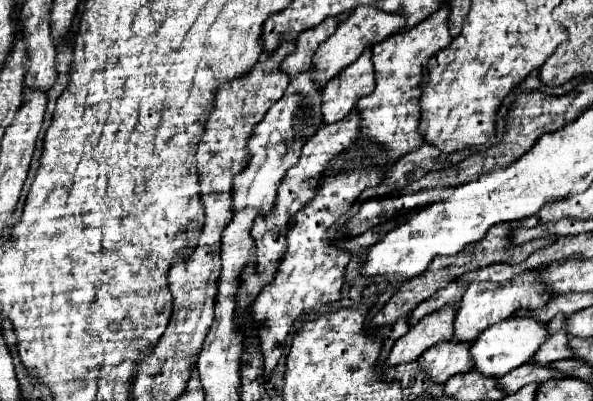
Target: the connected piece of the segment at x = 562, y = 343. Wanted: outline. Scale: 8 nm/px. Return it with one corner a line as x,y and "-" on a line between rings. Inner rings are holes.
556,315
552,321
548,321
550,337
534,355
534,361
538,365
550,365
554,361
572,357
572,351
568,347
568,335
566,335
566,331
562,331
562,323
566,323
566,319
568,319
568,315

